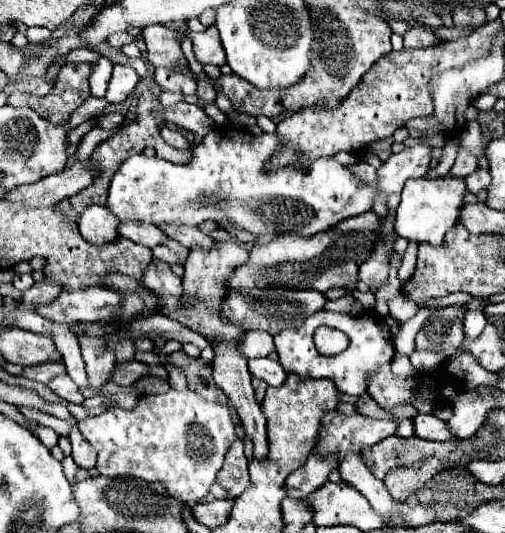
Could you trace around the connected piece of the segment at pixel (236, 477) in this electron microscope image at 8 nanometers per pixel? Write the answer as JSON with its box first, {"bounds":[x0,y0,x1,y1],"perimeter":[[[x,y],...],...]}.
{"bounds":[202,439,248,503],"perimeter":[[[236,439],[226,453],[224,465],[218,471],[216,481],[212,483],[208,495],[202,503],[210,503],[216,499],[236,499],[248,487],[248,459],[244,455],[242,439]]]}

